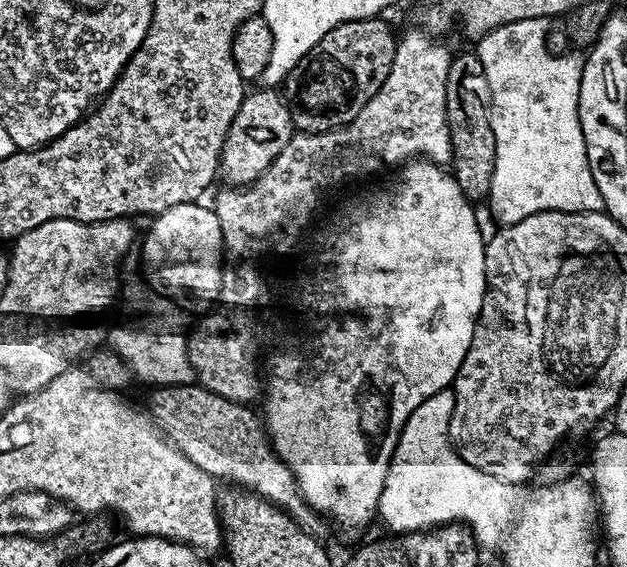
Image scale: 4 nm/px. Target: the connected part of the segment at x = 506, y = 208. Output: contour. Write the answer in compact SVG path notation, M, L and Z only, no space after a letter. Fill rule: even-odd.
M549 17L518 20L495 28L476 42L475 52L481 59L489 83L495 145L493 181L487 203L475 205L477 231L481 231L484 243L493 239L497 224L512 225L541 211L587 213L604 210L604 199L593 179L580 127L579 95L584 58L581 55L554 55L547 45L552 25L555 25L554 20Z

